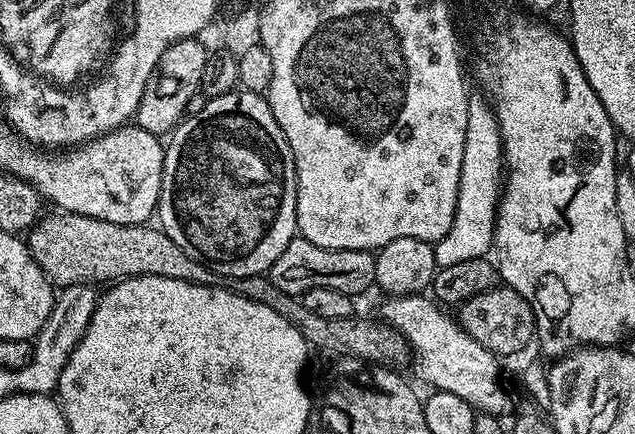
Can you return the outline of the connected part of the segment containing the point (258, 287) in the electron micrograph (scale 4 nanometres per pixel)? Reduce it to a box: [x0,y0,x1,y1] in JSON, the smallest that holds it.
[28,211,409,367]

